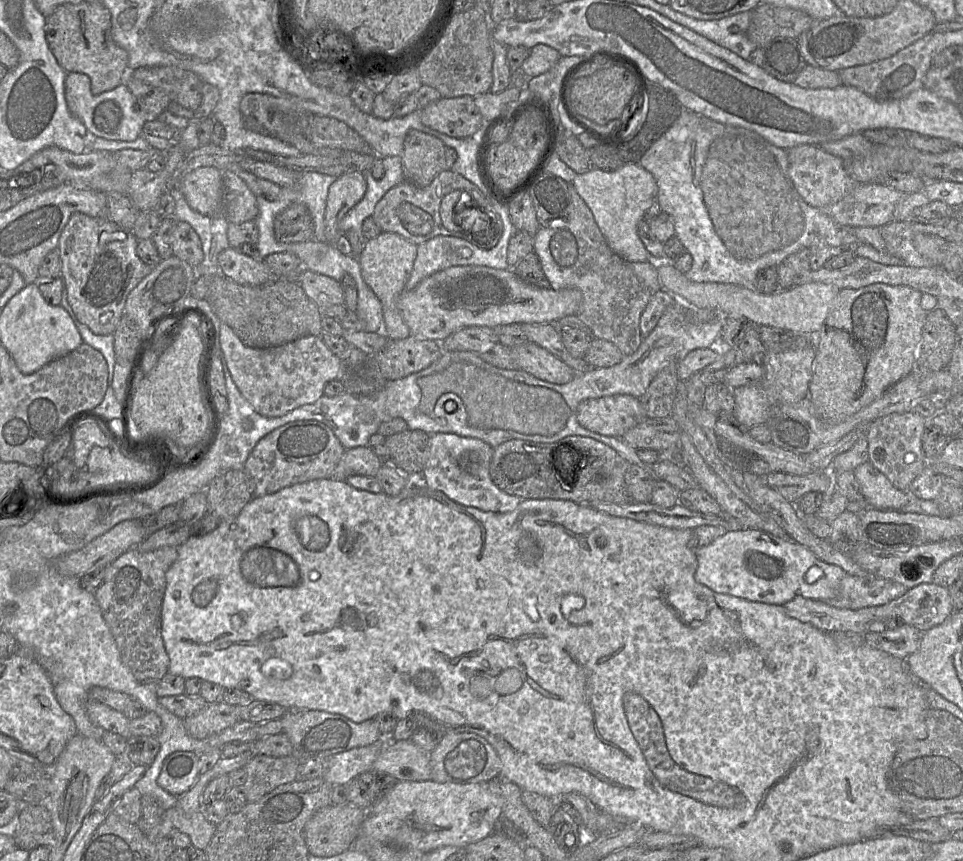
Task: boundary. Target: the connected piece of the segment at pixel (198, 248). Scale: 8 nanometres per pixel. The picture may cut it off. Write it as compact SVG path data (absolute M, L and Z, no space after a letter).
M179 221L172 235L173 255L197 268L204 259L201 241L187 222Z

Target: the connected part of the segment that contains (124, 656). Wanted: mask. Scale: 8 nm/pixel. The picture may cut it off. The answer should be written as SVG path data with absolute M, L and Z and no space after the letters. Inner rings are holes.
M174 546L147 552L131 548L106 567L104 580L94 593L123 663L144 684L157 685L169 670L170 660L162 636L162 604L166 573L177 557Z

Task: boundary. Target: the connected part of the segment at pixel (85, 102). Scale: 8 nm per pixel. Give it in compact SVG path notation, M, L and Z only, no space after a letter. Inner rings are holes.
M78 72L67 73L65 79L65 99L70 113L79 119L92 137L115 141L134 141L141 136L146 116L138 108L135 97L125 82L112 90L94 95L90 78Z

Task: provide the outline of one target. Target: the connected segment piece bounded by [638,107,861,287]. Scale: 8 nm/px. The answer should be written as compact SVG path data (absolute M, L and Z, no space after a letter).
M681 107L680 115L664 134L645 152L638 164L650 172L657 183L658 194L656 199L661 210L674 219L675 235L684 245L685 251L693 257L691 269L685 273L686 277L693 282L715 282L753 287L758 273L766 268L778 266L788 256L804 249L817 249L819 246L841 247L844 250L853 250L861 242L854 235L853 227L837 224L823 209L813 207L806 203L798 194L794 184L788 175L788 152L781 149L760 135L758 137L744 135L725 135L725 125L708 117L697 114Z

